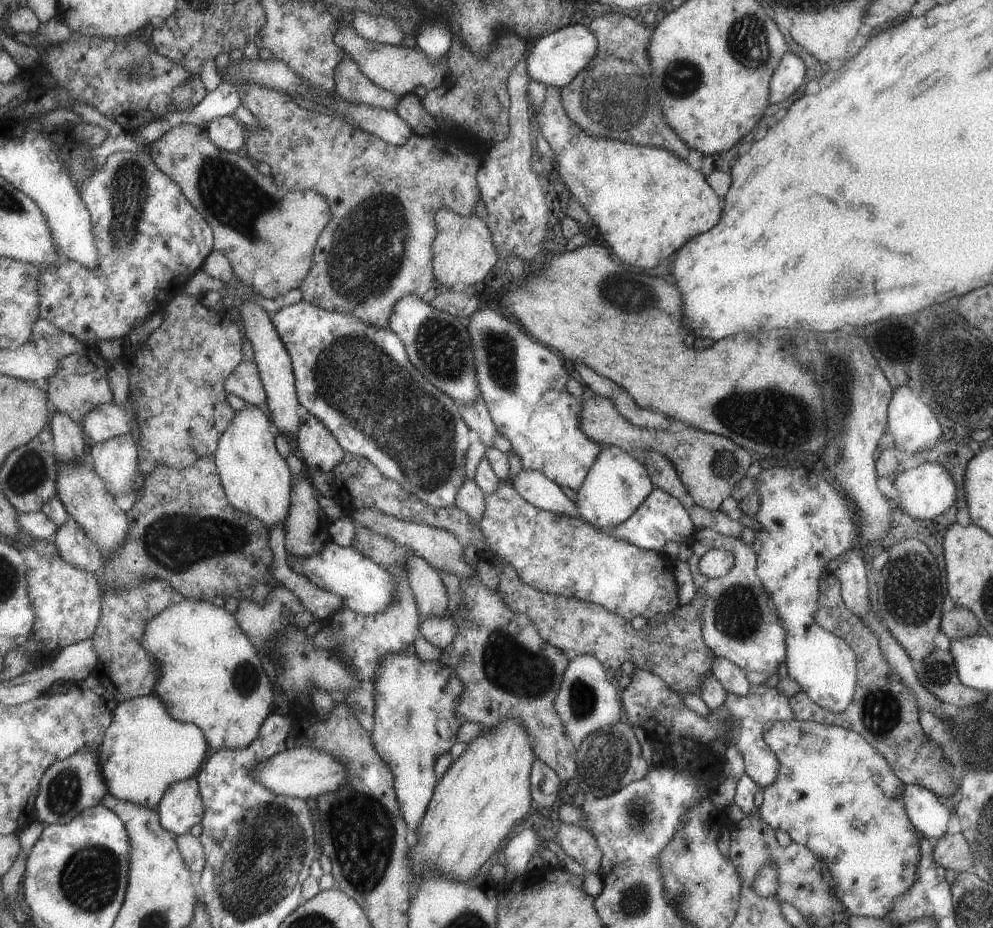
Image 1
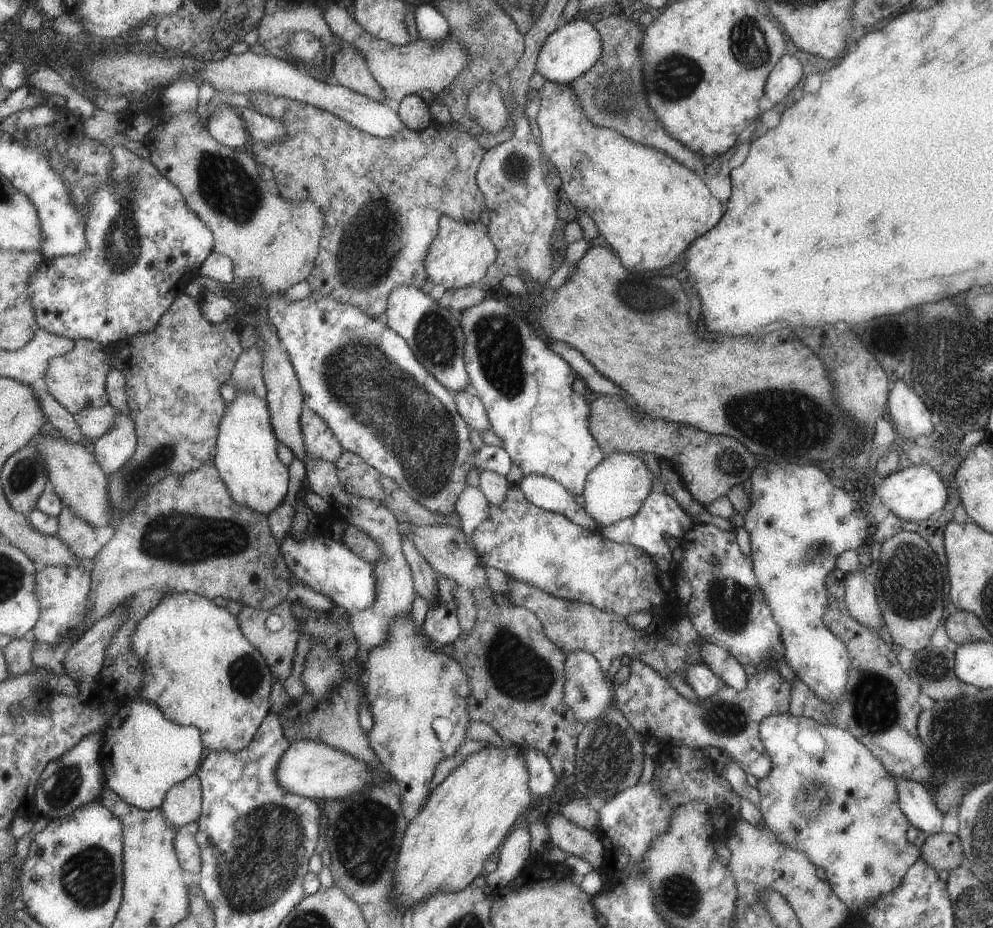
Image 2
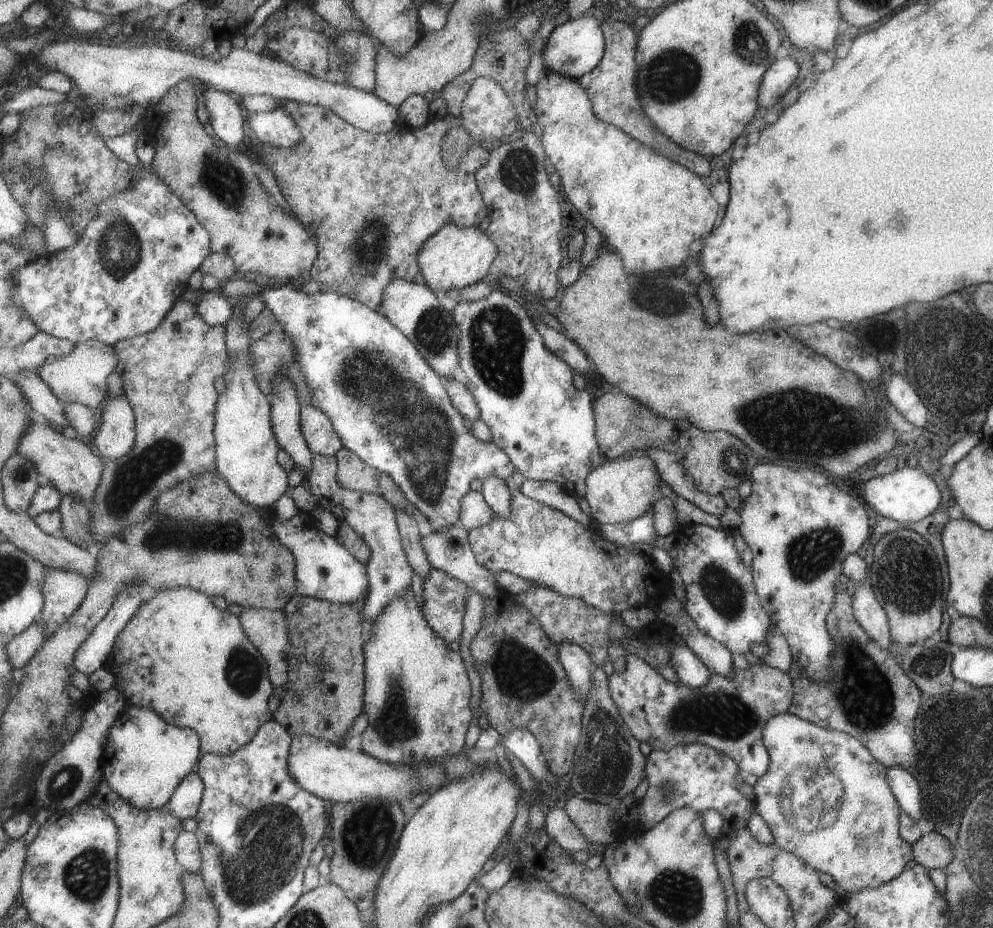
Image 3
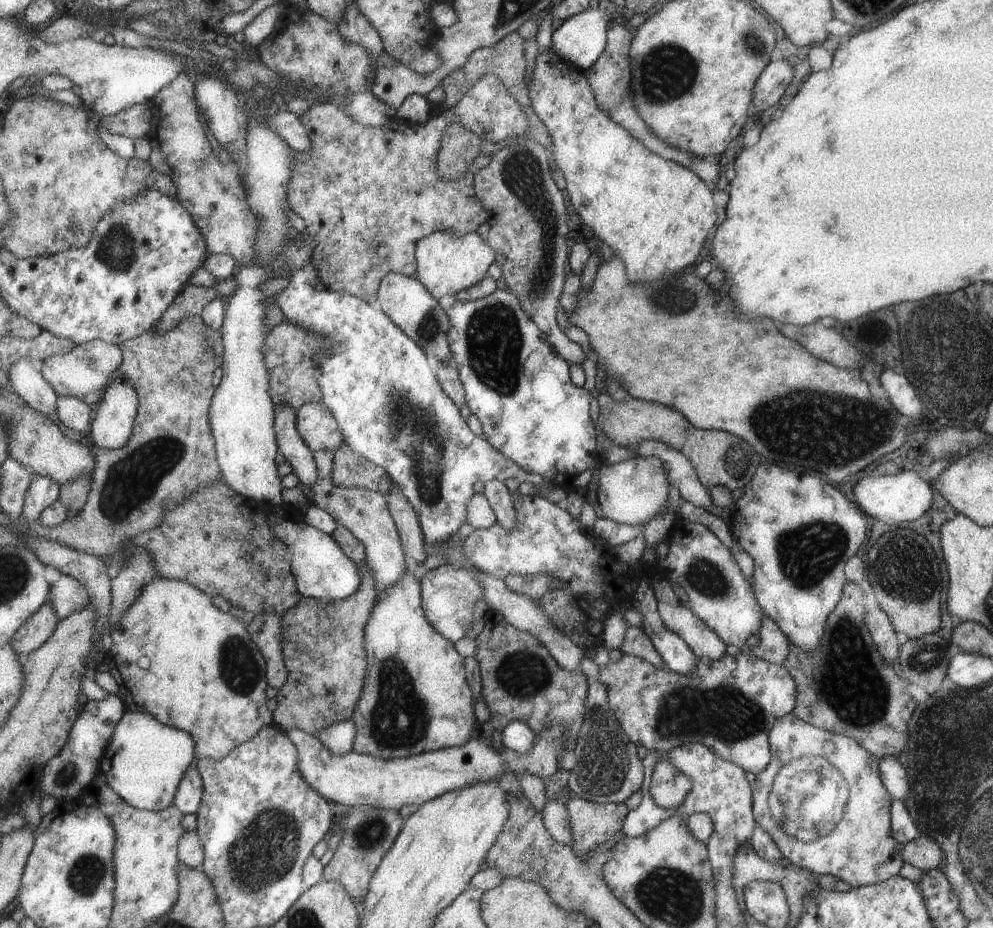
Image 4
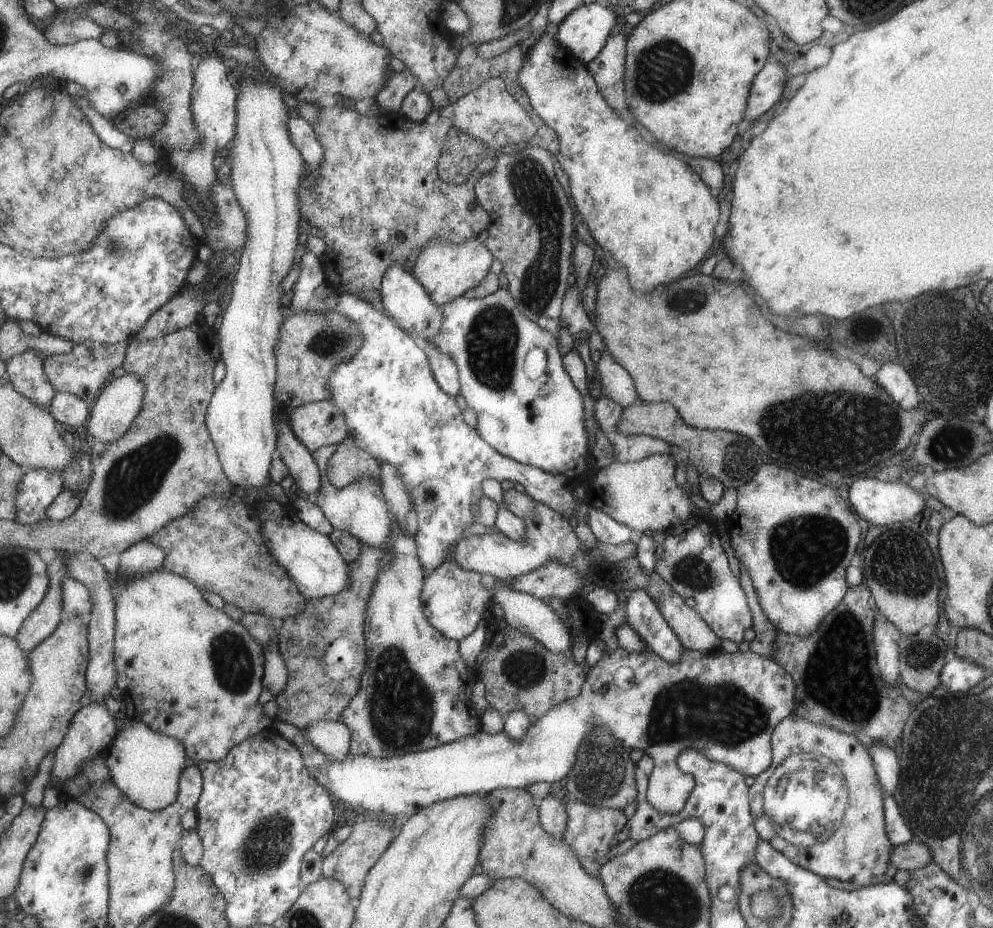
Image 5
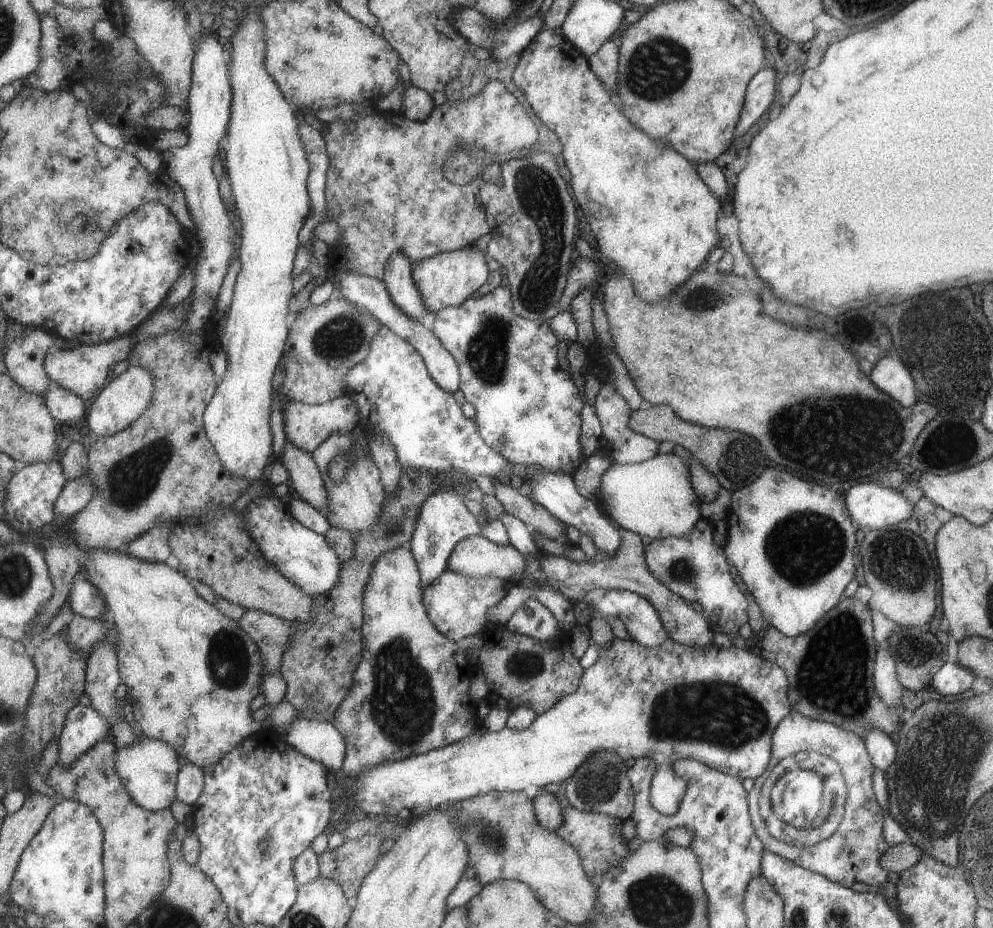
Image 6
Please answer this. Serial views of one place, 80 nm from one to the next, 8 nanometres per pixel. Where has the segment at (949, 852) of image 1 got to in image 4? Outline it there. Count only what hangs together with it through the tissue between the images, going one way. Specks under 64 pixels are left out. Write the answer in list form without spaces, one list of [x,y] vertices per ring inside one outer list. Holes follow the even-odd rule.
[[[920,835],[903,845],[903,863],[923,871],[937,869],[943,860],[943,850],[939,843],[929,836]]]

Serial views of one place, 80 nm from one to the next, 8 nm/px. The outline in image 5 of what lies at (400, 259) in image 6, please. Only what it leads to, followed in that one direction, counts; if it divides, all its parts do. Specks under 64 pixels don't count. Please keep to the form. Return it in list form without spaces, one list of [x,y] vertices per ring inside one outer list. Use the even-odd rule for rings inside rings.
[[[399,264],[391,265],[386,270],[379,286],[379,302],[381,303],[382,312],[394,319],[403,331],[406,331],[416,341],[421,340],[433,344],[436,337],[442,330],[443,314],[441,306],[437,306],[430,300],[425,288],[417,279]]]

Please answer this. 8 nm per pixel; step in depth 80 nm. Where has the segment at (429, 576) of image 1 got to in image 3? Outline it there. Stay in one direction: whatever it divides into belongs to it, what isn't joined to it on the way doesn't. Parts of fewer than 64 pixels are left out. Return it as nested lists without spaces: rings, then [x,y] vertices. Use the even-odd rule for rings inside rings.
[[[394,510],[397,518],[398,534],[401,536],[402,550],[406,554],[410,568],[425,582],[425,578],[431,572],[431,566],[427,562],[419,542],[420,534],[417,529],[417,520],[411,514],[405,514],[401,510]]]

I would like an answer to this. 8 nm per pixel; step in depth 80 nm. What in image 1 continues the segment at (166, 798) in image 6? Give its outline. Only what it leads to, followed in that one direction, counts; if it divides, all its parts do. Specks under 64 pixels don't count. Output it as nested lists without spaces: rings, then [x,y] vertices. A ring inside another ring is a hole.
[[[152,693],[119,703],[114,722],[107,730],[99,763],[109,793],[115,798],[158,809],[173,784],[188,780],[202,770],[209,747],[201,726],[174,718],[167,710],[165,700]]]

